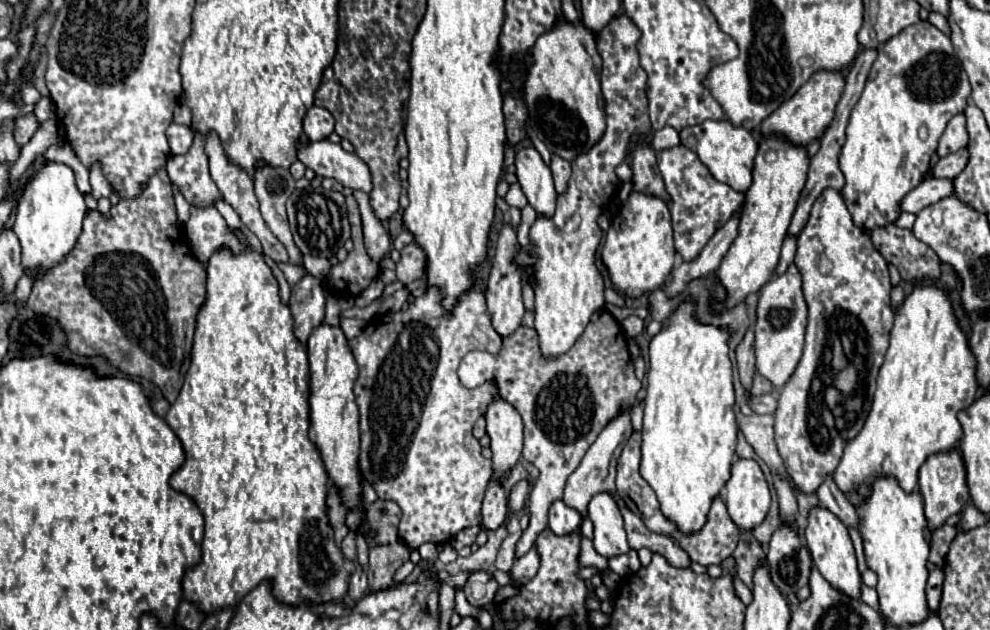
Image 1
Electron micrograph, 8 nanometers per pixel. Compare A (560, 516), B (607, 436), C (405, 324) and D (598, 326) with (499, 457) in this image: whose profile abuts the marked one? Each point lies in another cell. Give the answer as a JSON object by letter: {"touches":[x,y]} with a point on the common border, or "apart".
{"A":"apart","B":"apart","C":{"touches":[489,405]},"D":{"touches":[521,421]}}

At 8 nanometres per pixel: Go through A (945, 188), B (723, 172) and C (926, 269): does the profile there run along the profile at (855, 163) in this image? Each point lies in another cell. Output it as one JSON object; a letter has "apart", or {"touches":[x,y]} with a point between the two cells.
{"A":{"touches":[909,192]},"B":"apart","C":{"touches":[880,226]}}

